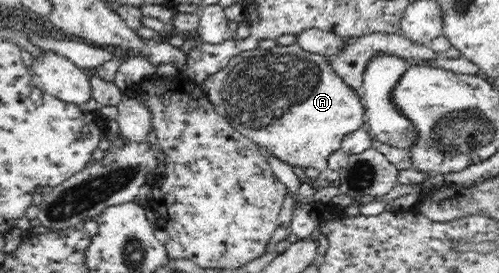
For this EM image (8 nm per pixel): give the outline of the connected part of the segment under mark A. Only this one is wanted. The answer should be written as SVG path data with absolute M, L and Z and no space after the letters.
M296 43L288 46L275 45L267 50L256 48L254 50L241 52L238 56L233 56L229 60L229 63L225 65L223 69L220 69L220 72L214 74L214 103L212 104L215 106L216 112L220 113L220 116L223 116L240 134L256 143L266 155L274 155L274 158L290 165L292 168L298 167L304 170L307 168L316 168L316 170L320 171L326 170L328 156L330 156L332 152L336 152L340 149L343 136L359 128L364 128L364 122L366 121L364 105L362 105L358 93L352 88L349 88L349 86L332 71L332 67L326 63L325 56L301 49Z

